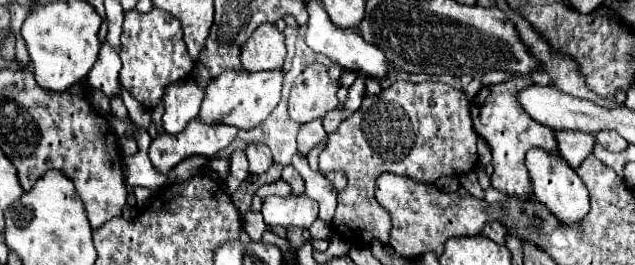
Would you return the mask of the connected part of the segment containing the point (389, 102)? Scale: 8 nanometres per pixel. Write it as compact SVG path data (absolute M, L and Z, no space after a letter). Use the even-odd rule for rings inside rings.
M393 82L379 96L365 96L359 110L341 122L341 126L327 136L325 150L319 154L321 172L343 170L347 174L347 186L337 196L337 210L333 226L353 246L371 244L373 240L389 242L391 218L387 210L375 198L375 180L383 172L407 176L417 182L435 182L441 176L457 176L471 172L477 164L477 134L471 126L469 100L463 90L441 82Z

